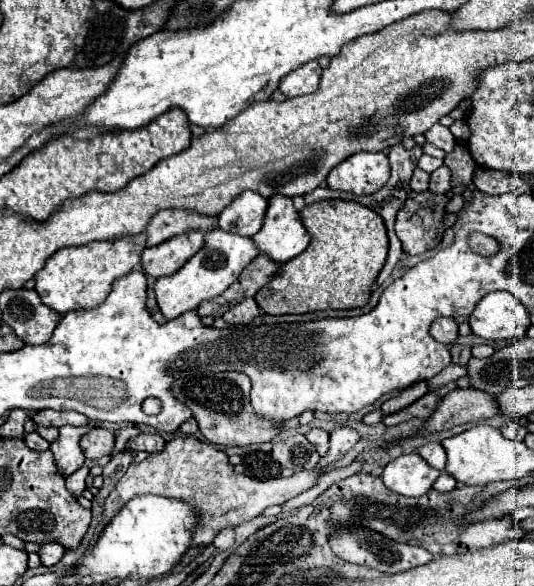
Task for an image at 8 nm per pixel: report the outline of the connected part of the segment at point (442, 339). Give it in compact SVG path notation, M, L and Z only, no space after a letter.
M440 317L432 323L430 327L430 335L438 341L438 343L454 343L456 337L458 337L458 325L454 319L448 319L448 317Z

